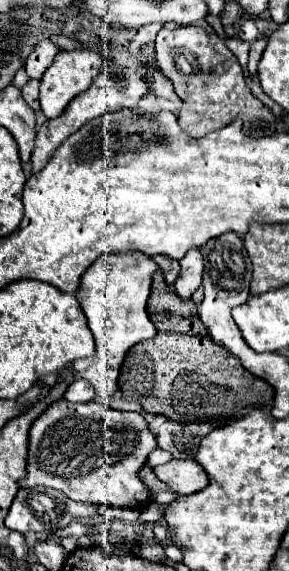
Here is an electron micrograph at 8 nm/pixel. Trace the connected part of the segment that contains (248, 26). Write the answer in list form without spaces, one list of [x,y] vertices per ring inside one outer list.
[[[255,17],[243,19],[243,23],[239,27],[239,39],[247,41],[247,43],[253,43],[257,37],[259,37],[259,33],[257,33],[257,25],[255,25]]]

